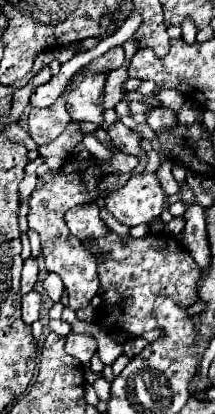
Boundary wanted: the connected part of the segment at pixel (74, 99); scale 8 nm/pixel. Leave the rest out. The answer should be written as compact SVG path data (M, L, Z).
M85 72L83 80L69 90L65 102L73 122L103 124L103 110L97 104L97 100L103 92L105 78L107 74L103 72Z

